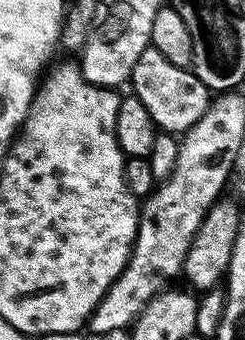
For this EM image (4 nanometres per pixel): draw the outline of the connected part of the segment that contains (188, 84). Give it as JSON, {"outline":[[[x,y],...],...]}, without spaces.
{"outline":[[[146,47],[140,53],[140,61],[132,69],[128,80],[132,93],[140,97],[144,109],[152,115],[154,126],[162,133],[185,133],[204,117],[208,106],[208,92],[204,81],[196,77],[190,67],[172,65],[172,61],[158,52],[154,47]]]}

